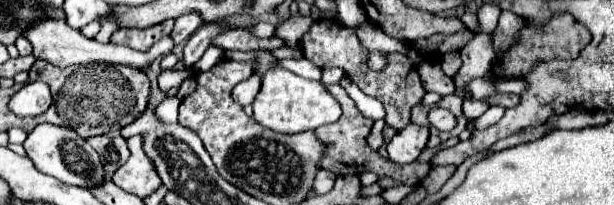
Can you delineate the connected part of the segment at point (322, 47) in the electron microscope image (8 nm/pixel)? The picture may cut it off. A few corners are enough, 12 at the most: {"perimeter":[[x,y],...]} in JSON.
{"perimeter":[[331,18],[313,22],[301,48],[319,68],[341,68],[381,100],[401,130],[425,90],[405,54],[367,66],[357,34]]}

